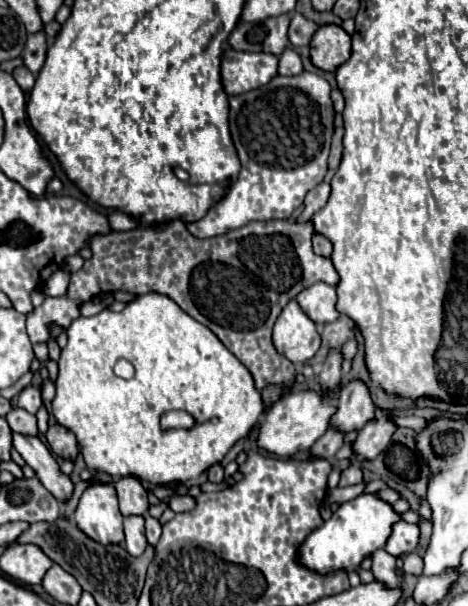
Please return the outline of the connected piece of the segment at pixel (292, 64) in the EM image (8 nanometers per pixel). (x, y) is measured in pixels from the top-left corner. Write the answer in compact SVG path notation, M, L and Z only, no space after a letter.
M287 47L281 55L279 55L279 75L297 75L303 71L303 65L301 65L301 57L291 49Z

